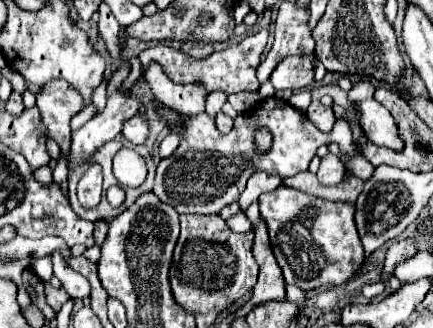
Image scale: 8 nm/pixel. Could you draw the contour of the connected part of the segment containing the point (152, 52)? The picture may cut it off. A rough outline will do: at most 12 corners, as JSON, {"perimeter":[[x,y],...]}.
{"perimeter":[[269,27],[207,59],[169,45],[139,54],[173,83],[207,91],[259,91],[255,69]]}

